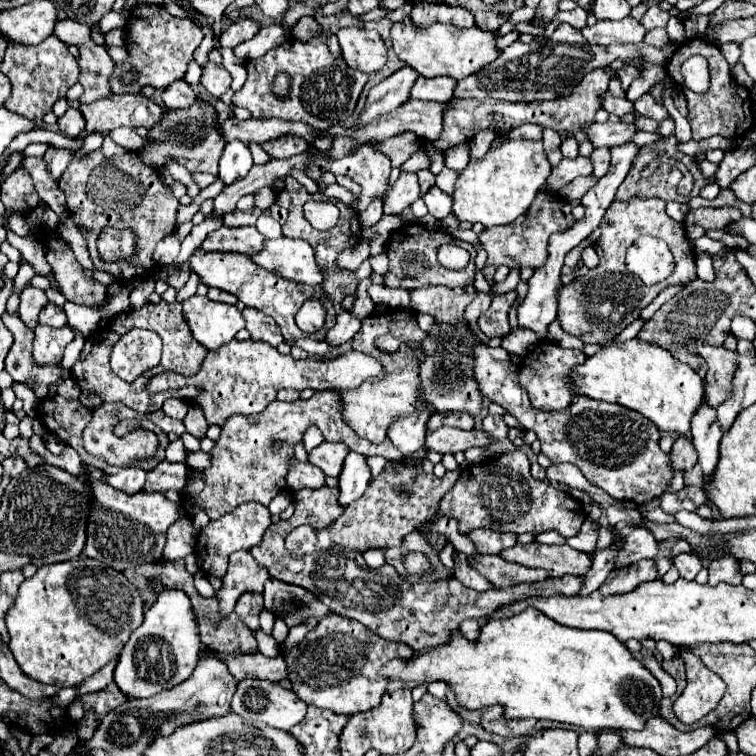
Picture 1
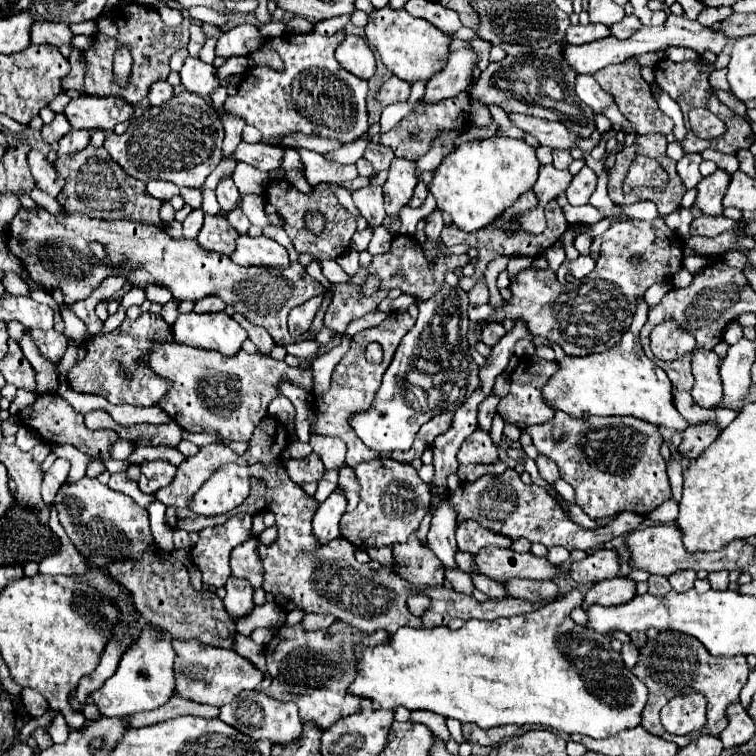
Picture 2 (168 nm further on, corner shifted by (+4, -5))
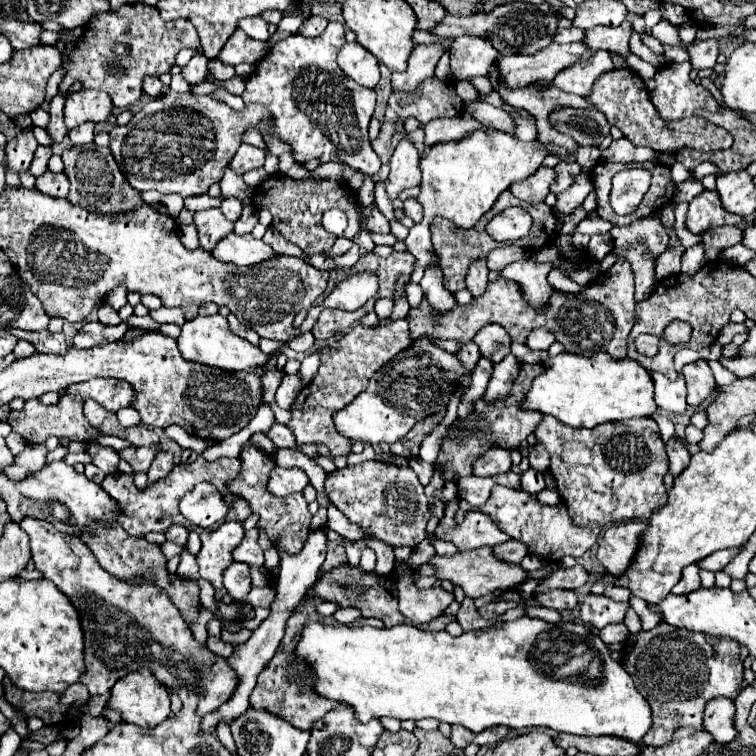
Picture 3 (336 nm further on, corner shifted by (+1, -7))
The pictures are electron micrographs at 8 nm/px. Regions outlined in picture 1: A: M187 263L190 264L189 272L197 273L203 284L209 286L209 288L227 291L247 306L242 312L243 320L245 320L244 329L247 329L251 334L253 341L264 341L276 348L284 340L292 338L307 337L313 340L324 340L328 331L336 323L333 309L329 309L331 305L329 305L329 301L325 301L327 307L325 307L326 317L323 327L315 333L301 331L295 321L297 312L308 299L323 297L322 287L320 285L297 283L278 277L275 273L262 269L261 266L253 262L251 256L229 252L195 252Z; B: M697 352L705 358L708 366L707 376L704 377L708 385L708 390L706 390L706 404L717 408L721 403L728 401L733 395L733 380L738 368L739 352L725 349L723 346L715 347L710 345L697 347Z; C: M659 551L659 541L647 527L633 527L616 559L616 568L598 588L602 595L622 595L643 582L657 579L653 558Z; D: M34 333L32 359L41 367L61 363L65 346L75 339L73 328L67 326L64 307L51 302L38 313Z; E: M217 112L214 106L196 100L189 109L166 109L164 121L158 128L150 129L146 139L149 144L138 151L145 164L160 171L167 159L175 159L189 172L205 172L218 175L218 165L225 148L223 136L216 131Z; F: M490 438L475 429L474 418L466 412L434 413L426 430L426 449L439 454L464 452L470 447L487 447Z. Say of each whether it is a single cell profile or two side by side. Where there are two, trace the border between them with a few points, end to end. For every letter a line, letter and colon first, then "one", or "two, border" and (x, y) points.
A: two, border (247, 307), (256, 308), (270, 316), (276, 322), (284, 339)
B: one
C: two, border (652, 559), (642, 558), (616, 568)
D: two, border (38, 324), (46, 324), (53, 327), (66, 326)
E: one
F: two, border (427, 429), (437, 428), (442, 425), (456, 426), (469, 430), (474, 429)

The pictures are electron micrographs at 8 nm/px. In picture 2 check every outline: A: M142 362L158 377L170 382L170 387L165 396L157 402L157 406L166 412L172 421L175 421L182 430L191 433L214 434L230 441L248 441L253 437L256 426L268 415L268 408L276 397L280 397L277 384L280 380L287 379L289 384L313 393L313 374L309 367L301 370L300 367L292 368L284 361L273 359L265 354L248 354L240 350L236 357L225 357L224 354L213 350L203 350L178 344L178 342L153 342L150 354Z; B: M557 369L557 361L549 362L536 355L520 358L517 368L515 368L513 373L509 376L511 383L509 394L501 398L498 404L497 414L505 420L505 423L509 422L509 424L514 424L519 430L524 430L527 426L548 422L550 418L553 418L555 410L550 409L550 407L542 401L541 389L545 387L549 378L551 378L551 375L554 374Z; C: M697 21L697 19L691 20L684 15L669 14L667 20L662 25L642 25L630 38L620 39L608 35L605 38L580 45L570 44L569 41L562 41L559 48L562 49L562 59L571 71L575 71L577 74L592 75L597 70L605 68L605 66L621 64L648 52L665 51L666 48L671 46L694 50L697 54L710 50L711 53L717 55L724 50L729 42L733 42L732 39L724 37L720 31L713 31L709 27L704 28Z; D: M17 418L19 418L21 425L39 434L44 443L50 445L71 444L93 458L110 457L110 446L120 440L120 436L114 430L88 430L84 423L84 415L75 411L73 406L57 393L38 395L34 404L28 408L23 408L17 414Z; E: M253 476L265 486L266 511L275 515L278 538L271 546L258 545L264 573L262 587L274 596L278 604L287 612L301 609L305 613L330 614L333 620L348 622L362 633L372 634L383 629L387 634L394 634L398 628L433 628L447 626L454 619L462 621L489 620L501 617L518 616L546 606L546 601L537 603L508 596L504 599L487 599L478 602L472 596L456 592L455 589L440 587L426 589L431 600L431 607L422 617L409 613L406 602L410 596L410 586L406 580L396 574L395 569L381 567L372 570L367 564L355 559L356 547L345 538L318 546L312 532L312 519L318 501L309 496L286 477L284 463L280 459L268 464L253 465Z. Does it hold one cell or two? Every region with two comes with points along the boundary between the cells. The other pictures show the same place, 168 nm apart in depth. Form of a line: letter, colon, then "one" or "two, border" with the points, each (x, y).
A: one
B: one
C: one
D: one
E: one

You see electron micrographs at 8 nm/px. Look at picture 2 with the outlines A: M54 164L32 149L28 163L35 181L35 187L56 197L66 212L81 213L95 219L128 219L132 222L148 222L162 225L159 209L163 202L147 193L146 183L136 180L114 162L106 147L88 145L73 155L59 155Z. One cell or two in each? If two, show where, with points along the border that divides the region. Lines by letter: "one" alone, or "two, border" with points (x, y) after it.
A: two, border (54, 164), (54, 168), (64, 180), (63, 188), (56, 197)

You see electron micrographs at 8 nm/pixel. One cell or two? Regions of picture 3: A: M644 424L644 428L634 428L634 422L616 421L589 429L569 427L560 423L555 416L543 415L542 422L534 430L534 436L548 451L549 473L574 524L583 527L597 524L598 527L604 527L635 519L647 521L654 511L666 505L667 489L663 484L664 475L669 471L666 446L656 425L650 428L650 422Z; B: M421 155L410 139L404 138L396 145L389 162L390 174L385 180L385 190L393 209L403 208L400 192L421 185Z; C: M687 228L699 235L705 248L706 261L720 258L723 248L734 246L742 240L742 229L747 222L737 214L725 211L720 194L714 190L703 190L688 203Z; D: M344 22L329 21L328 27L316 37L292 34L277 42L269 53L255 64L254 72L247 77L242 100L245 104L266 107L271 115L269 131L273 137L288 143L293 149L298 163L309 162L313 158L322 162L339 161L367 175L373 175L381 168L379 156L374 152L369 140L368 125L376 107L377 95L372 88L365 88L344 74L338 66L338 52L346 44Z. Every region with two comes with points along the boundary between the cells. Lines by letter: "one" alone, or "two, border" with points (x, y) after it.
A: one
B: one
C: two, border (741, 229), (733, 224), (723, 224), (698, 234)
D: one

